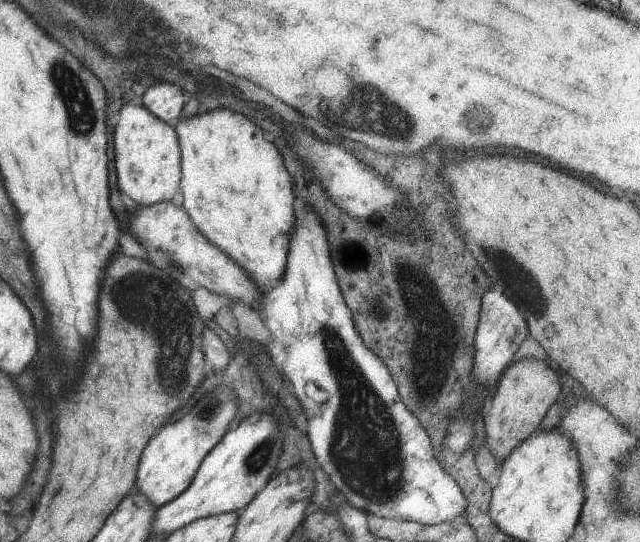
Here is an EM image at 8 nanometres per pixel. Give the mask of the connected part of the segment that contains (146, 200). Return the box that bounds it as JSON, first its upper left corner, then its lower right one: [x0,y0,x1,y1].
[113,103,181,207]

